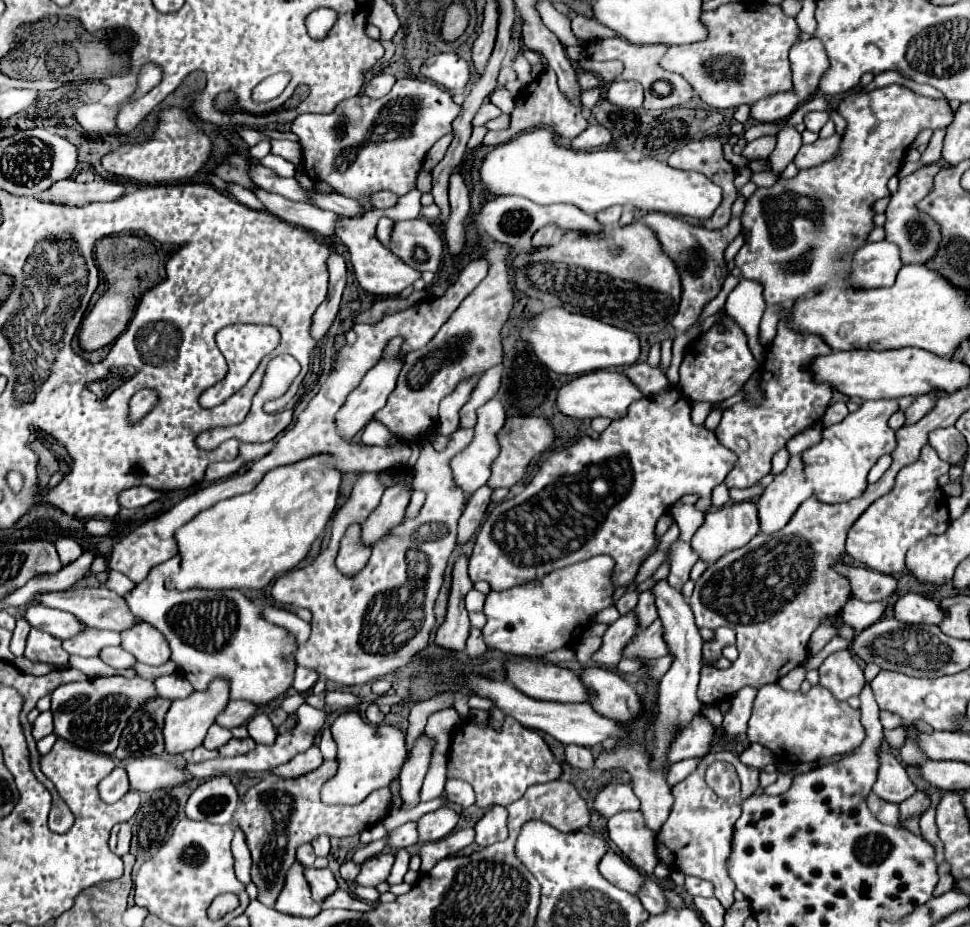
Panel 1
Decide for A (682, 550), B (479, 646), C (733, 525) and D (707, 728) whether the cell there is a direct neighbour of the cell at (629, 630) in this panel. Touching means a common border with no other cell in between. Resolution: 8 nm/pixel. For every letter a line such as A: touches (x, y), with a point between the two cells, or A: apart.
A: apart
B: apart
C: apart
D: apart

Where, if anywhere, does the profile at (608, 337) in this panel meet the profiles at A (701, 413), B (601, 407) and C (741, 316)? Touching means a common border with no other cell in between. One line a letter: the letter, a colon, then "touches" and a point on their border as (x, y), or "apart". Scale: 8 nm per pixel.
A: apart
B: touches (596, 370)
C: apart

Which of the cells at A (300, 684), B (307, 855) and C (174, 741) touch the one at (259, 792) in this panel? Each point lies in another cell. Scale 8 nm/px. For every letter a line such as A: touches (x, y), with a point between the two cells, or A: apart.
A: apart
B: touches (298, 847)
C: apart

